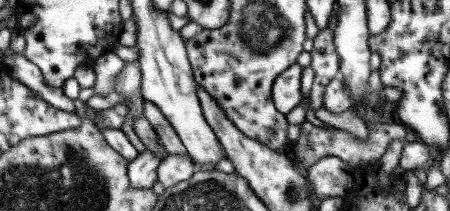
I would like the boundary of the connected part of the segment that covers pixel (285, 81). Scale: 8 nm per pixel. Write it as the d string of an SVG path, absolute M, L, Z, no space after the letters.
M297 63L285 69L274 80L272 101L285 116L301 102L301 65Z

